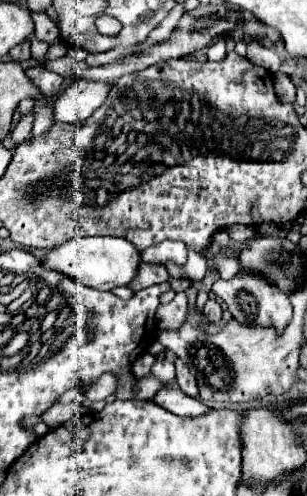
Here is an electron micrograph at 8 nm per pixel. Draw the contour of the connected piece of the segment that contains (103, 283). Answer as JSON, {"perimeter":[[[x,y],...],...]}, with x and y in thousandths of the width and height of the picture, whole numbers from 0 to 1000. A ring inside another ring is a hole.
{"perimeter":[[[306,476],[306,480],[241,480],[163,504],[143,520],[143,532],[169,544],[189,544],[254,565],[274,577],[319,585],[371,585],[378,577],[417,577],[423,565],[436,565],[436,552],[450,552],[463,520],[456,508],[417,484],[365,476]]]}

